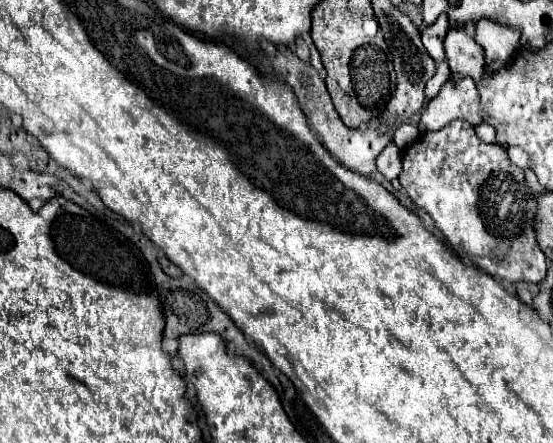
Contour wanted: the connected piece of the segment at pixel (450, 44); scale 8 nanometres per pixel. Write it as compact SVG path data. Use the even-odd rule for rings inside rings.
M450 29L444 39L444 51L452 71L452 81L458 83L464 77L472 77L474 81L482 79L484 57L470 29Z

